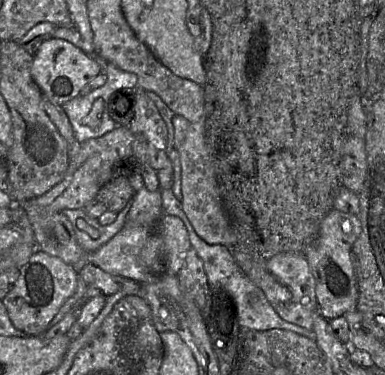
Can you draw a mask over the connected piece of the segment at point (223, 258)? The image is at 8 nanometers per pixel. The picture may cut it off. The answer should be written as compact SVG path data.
M171 189L161 190L162 211L164 214L179 218L187 231L191 247L203 262L204 270L207 275L211 290L223 289L233 298L237 306L238 322L241 329L251 329L257 331L268 331L271 329L282 329L292 331L301 336L315 340L313 330L307 330L303 327L283 320L273 309L267 300L264 292L253 284L249 278L241 271L235 262L232 249L224 245L209 245L203 241L194 231L179 200L177 200Z

